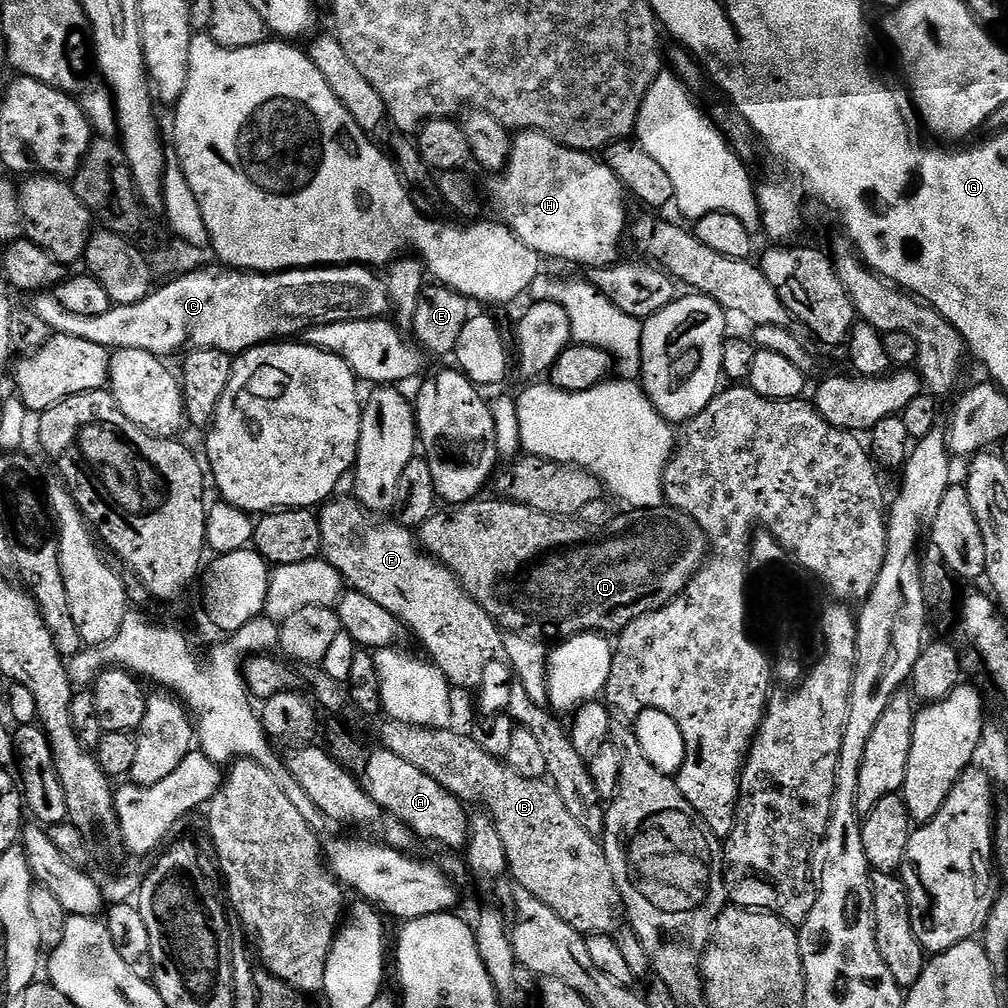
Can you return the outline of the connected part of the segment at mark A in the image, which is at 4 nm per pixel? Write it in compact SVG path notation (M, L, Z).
M379 746L373 748L364 760L364 773L358 776L364 792L370 794L388 816L401 820L421 841L433 840L444 848L463 849L468 843L470 816L467 811L464 813L462 801L434 782L430 774L422 774L422 770L410 766L410 762L402 762L398 754L390 754Z

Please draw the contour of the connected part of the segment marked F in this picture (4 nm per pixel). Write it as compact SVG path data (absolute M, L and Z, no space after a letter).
M333 498L319 509L318 515L326 559L355 591L374 598L378 606L390 610L390 614L398 617L411 635L413 632L420 639L421 646L429 652L427 655L431 663L448 679L453 689L479 689L486 666L492 662L507 661L505 633L493 622L490 614L474 602L452 569L422 551L413 529L403 528L388 518L377 518L355 498Z

